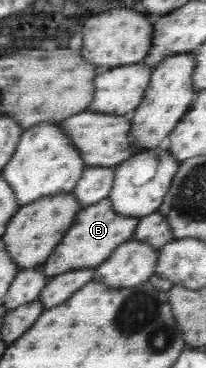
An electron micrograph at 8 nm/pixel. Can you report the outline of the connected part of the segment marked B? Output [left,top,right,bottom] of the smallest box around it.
[43,198,138,280]

